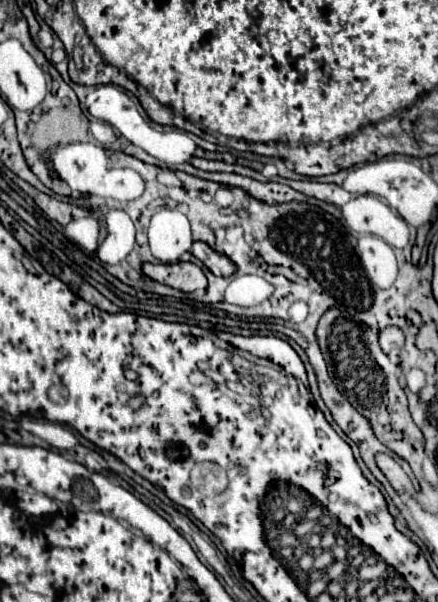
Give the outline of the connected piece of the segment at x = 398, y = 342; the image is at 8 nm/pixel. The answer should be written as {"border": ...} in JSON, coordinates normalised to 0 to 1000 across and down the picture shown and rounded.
{"border":[[[884,542],[879,548],[865,551],[865,571],[879,588],[888,588],[893,581],[911,581],[925,571],[920,548],[906,542]]]}

